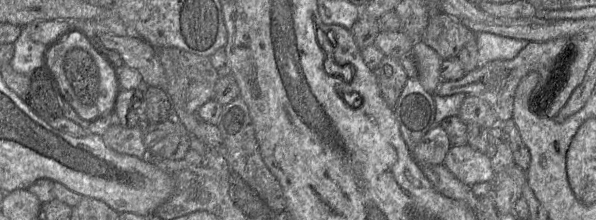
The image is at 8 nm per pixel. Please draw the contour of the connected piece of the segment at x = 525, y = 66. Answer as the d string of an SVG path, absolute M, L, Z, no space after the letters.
M562 37L545 42L528 42L512 59L491 61L483 67L466 73L463 78L455 81L442 81L437 87L435 95L443 97L464 93L467 96L479 97L491 106L497 116L498 123L504 124L512 120L514 96L520 81L531 72L548 74L554 61L559 61L559 64L562 65L565 52L572 47L572 44L568 44L570 38Z

